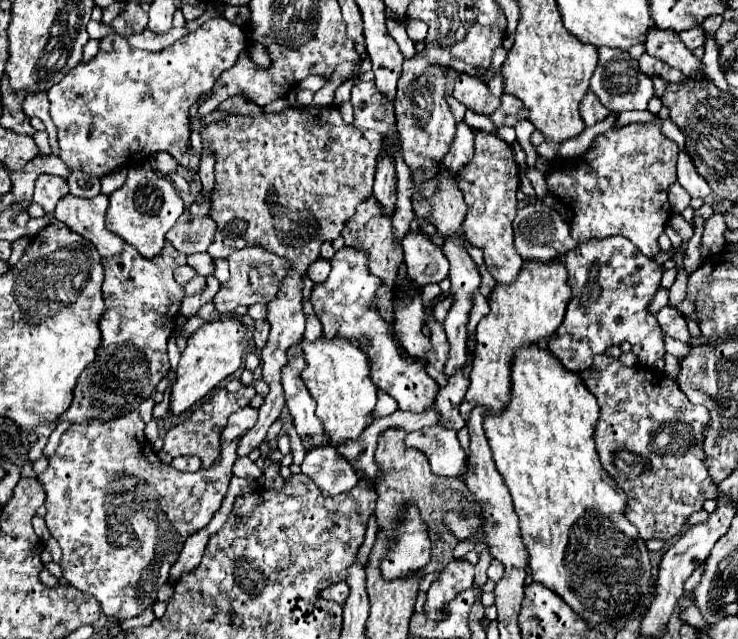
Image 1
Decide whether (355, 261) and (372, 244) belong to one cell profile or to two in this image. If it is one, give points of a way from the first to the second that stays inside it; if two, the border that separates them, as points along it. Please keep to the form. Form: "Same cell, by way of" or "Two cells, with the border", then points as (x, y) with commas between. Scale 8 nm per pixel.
Two cells, with the border (345, 246), (354, 248), (354, 250), (365, 251), (365, 254), (368, 256), (369, 272), (381, 280), (381, 287), (376, 293), (376, 307), (379, 311)

